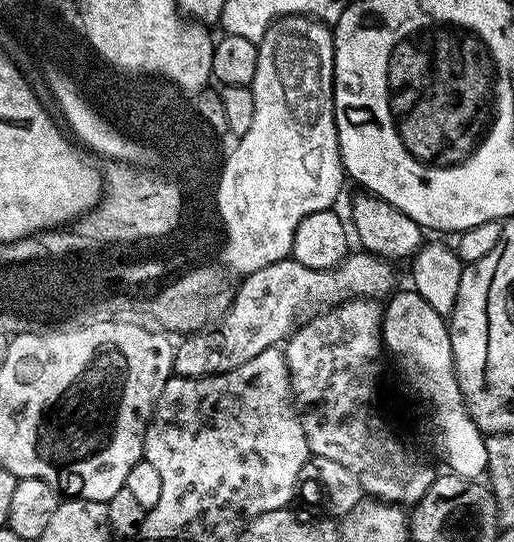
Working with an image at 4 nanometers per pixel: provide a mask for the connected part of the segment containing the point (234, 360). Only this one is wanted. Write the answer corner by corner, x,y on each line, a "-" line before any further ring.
356,250
345,256
340,264
326,270
314,270
289,258
249,272
241,279
244,281
221,324
193,331
183,337
181,344
175,345
172,371
186,378
217,376
250,362
250,358
258,358
262,350
283,345
298,322
309,314
344,304
347,300
383,301
397,291
396,272
392,268
395,268
393,261

